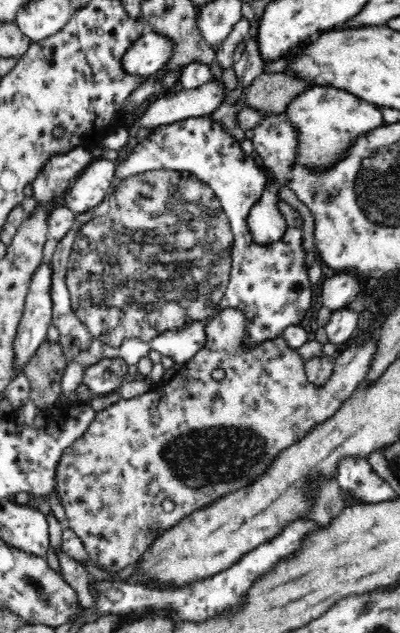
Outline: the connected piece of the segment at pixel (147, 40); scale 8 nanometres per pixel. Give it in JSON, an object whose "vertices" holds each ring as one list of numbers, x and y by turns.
{"vertices":[[146,26,138,40,122,55,121,70,132,77,147,77,156,73,171,55,170,40]]}

